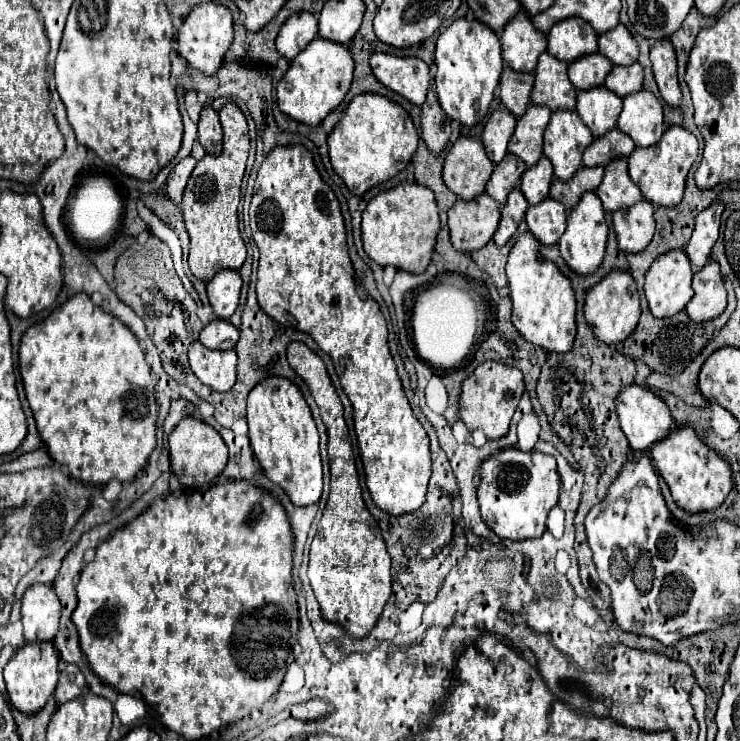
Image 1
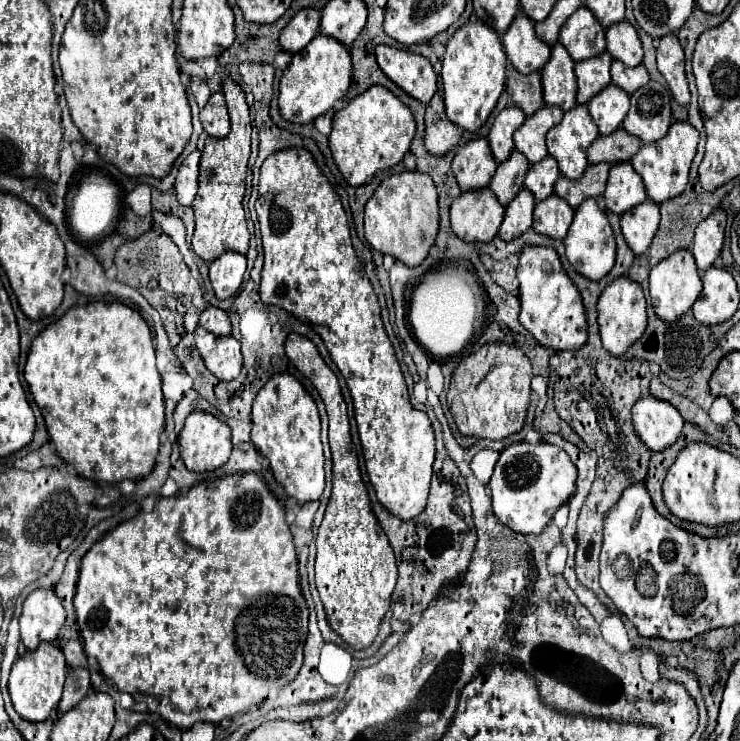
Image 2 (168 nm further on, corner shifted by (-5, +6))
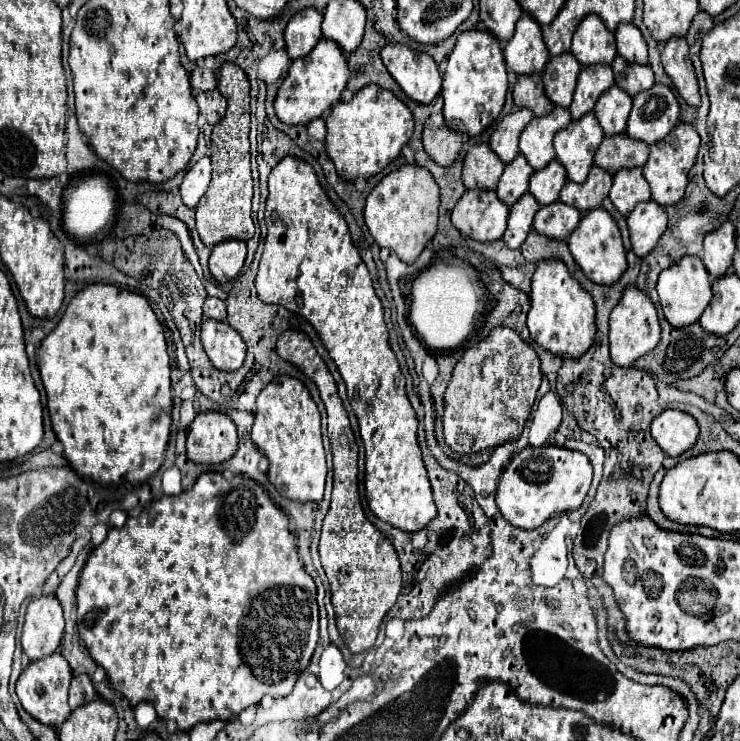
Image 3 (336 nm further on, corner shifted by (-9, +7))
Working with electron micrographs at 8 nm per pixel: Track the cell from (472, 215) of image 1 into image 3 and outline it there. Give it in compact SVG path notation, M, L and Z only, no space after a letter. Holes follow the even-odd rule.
M465 191L457 201L451 221L465 235L475 241L501 239L507 227L509 207L497 199L495 191Z

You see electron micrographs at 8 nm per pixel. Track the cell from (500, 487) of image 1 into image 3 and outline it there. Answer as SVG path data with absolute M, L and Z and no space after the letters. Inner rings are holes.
M555 445L525 447L507 465L497 487L497 507L503 517L521 529L537 529L549 517L579 509L593 477L589 459L579 451Z

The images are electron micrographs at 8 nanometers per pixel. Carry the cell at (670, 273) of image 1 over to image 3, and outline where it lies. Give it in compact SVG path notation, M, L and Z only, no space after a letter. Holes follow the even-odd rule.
M683 257L679 263L671 265L671 269L665 269L659 275L657 283L659 299L661 299L661 309L665 313L665 319L673 327L683 327L699 321L701 313L711 301L711 279L707 277L707 269L699 257Z

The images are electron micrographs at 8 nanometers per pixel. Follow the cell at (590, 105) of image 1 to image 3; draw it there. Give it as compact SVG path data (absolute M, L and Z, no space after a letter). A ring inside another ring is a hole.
M617 85L607 89L607 93L603 93L603 97L599 97L593 111L595 111L595 117L599 119L599 125L603 127L605 137L613 137L613 135L619 135L625 131L631 103L633 103L631 97Z

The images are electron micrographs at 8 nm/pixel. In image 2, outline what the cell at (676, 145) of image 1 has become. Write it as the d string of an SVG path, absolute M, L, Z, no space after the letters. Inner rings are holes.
M673 122L667 136L653 142L653 144L643 144L639 152L633 156L631 164L637 170L637 174L643 178L647 196L653 202L665 202L669 198L679 196L685 186L687 186L687 176L689 176L689 166L695 158L699 144L699 132L689 124L689 122Z

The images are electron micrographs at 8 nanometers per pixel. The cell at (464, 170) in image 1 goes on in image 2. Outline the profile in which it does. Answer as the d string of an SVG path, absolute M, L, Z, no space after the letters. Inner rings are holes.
M475 138L457 148L451 170L461 190L487 188L497 170L497 162L491 154L489 142L485 138Z

